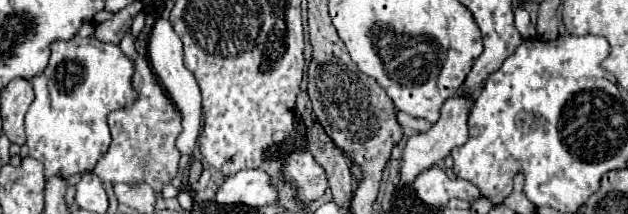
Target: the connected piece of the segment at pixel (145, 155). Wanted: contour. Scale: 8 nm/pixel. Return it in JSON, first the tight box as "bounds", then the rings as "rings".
{"bounds":[94,31,180,193],"rings":[[[128,31],[124,39],[120,41],[120,47],[124,47],[124,53],[134,61],[136,73],[132,77],[132,85],[138,91],[138,101],[130,109],[118,109],[108,115],[108,127],[112,133],[112,143],[108,153],[96,163],[94,173],[102,181],[110,183],[136,183],[144,181],[154,187],[156,193],[160,193],[164,183],[170,183],[172,177],[178,171],[178,149],[174,145],[178,133],[180,133],[180,115],[172,101],[164,95],[160,83],[156,81],[154,73],[150,71],[148,59],[138,55],[134,49],[132,33]]]}

